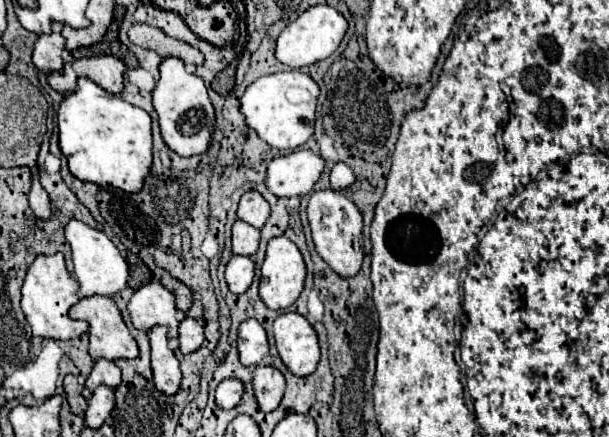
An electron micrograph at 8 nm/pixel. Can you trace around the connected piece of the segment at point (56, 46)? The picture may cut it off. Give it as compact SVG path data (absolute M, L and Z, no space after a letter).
M52 32L48 36L40 36L32 54L32 62L44 74L58 72L64 66L62 52L66 48L66 40L62 40L60 32Z

